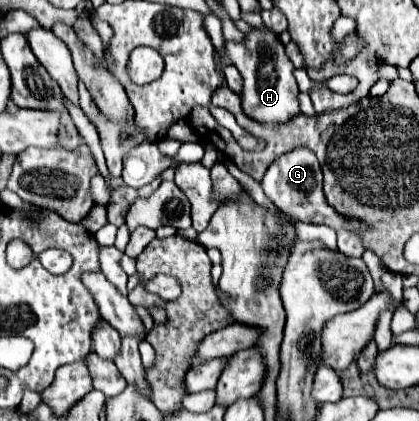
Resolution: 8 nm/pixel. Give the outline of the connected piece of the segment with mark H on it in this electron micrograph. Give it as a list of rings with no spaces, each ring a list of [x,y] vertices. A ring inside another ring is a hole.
[[[254,28],[246,32],[242,42],[228,42],[226,54],[234,62],[234,66],[240,70],[244,78],[244,90],[242,90],[242,108],[244,112],[264,124],[280,124],[288,122],[292,116],[300,114],[298,106],[298,84],[292,76],[294,64],[284,52],[284,44],[280,42],[278,34],[264,28]]]

